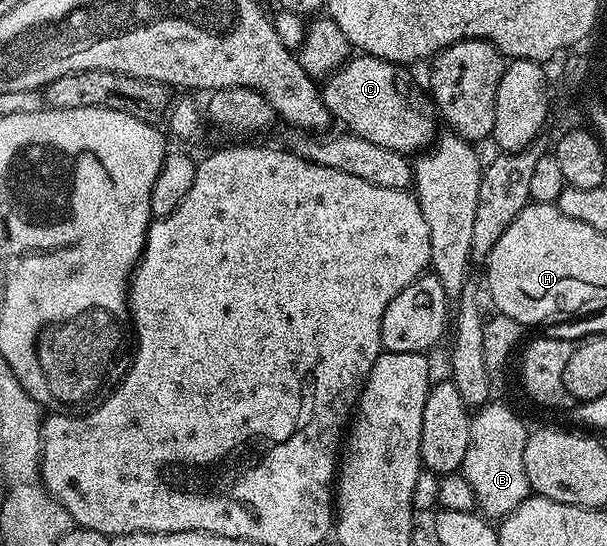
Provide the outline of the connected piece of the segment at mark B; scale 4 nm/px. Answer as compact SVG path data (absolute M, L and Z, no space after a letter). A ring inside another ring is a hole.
M495 400L485 402L471 415L471 420L470 444L466 448L462 473L470 488L474 488L477 507L489 519L503 520L530 496L524 463L530 430L506 403Z

